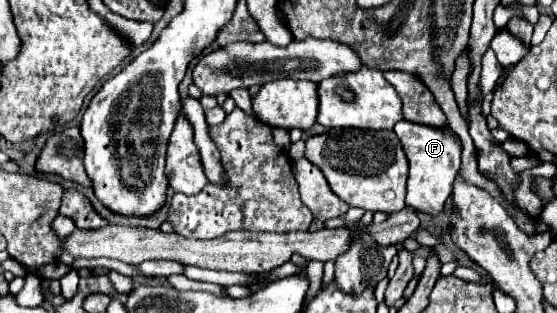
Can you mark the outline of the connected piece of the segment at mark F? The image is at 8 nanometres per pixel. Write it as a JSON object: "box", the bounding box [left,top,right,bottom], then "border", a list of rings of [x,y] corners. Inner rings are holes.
{"box":[394,121,462,215],"border":[[[398,121],[394,125],[394,133],[398,135],[404,153],[410,163],[410,177],[408,177],[408,195],[406,205],[414,207],[416,211],[436,215],[442,211],[446,199],[452,193],[454,179],[460,169],[460,155],[462,155],[462,143],[458,135],[450,127],[430,127],[420,125],[412,121]]]}

